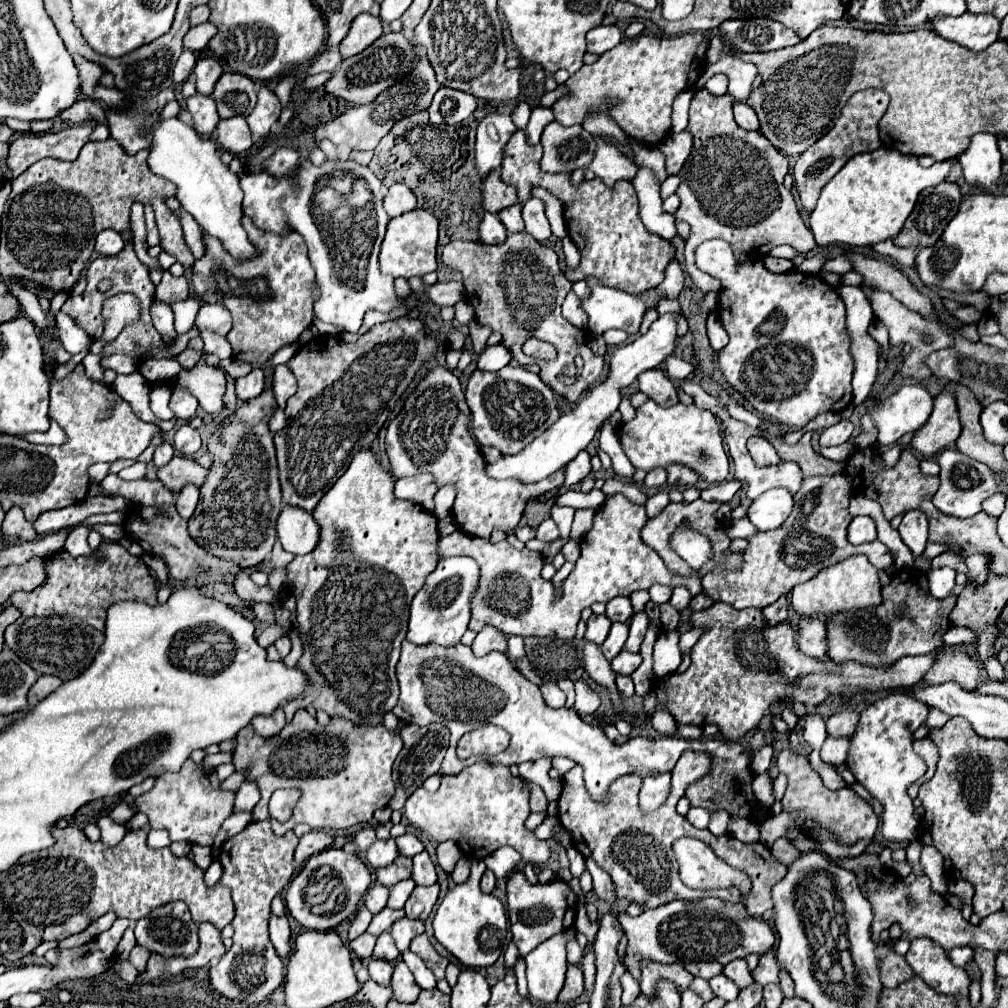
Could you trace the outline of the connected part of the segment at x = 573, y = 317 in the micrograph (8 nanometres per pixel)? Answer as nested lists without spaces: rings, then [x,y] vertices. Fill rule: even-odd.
[[[573,291],[567,294],[562,304],[562,314],[572,325],[587,331],[588,317],[580,306],[580,299]]]

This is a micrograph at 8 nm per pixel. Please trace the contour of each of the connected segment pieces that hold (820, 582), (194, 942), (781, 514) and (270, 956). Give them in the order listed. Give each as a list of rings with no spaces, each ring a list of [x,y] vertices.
[[[852,556],[850,560],[842,560],[842,564],[834,564],[822,572],[818,572],[812,580],[794,586],[792,590],[792,608],[798,616],[814,616],[822,622],[826,618],[836,616],[838,612],[860,610],[860,608],[876,608],[882,604],[882,586],[880,586],[880,570],[874,568],[866,556]]]
[[[174,902],[174,904],[154,908],[148,916],[136,922],[134,932],[140,946],[166,958],[168,956],[194,956],[194,952],[198,950],[198,924],[192,920],[190,910],[184,902]]]
[[[784,488],[768,490],[750,504],[748,518],[758,530],[774,530],[786,522],[794,508],[792,494]]]
[[[252,822],[240,834],[228,838],[220,846],[220,864],[224,868],[220,884],[232,892],[236,916],[232,920],[234,944],[218,960],[218,964],[210,968],[210,986],[228,1000],[258,1006],[284,984],[284,964],[270,944],[268,920],[270,902],[282,892],[284,886],[288,886],[294,874],[292,860],[296,846],[298,838],[294,832],[276,836],[270,828],[270,822]]]

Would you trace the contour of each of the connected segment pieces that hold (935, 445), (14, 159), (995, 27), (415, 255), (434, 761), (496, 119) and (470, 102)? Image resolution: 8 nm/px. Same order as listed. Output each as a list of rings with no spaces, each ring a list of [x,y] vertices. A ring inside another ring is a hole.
[[[944,388],[934,398],[934,410],[928,422],[916,432],[912,446],[924,456],[934,456],[942,448],[948,448],[960,436],[960,416],[956,406],[956,396],[952,388]]]
[[[70,126],[60,132],[44,132],[44,134],[24,134],[10,144],[10,178],[20,176],[26,168],[42,158],[58,158],[58,160],[74,160],[78,158],[82,146],[90,140],[92,126]]]
[[[964,12],[962,16],[936,16],[932,22],[928,22],[930,28],[960,46],[966,46],[970,50],[986,50],[992,42],[998,40],[1000,32],[1000,20],[990,14],[972,14]]]
[[[422,208],[410,210],[404,216],[392,218],[380,248],[380,270],[394,278],[424,276],[436,270],[436,240],[438,240],[438,218]]]
[[[408,724],[408,726],[400,728],[400,736],[404,740],[404,748],[398,754],[398,758],[394,762],[394,772],[392,772],[394,782],[396,782],[396,794],[390,800],[392,810],[402,810],[406,796],[410,796],[416,788],[420,788],[428,776],[432,776],[440,770],[440,764],[444,760],[448,740],[450,740],[450,732],[442,724],[428,724],[428,726]]]
[[[490,112],[486,114],[476,128],[476,146],[474,146],[474,168],[480,178],[486,178],[490,172],[498,170],[504,160],[504,148],[516,126],[510,114]]]
[[[442,86],[434,94],[434,100],[428,108],[430,122],[434,122],[434,124],[458,124],[458,122],[466,120],[476,110],[476,106],[478,106],[476,96]]]

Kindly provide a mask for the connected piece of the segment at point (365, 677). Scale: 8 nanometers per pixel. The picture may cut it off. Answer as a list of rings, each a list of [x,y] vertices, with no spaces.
[[[360,450],[352,458],[346,474],[326,492],[312,514],[322,526],[320,542],[310,554],[296,556],[288,564],[288,588],[298,602],[298,632],[304,642],[304,654],[296,666],[310,676],[312,688],[306,696],[284,706],[286,720],[298,708],[314,706],[332,718],[338,716],[358,726],[374,726],[398,702],[396,664],[400,644],[406,636],[410,602],[438,564],[438,520],[420,504],[394,496],[392,476],[374,460],[370,450]]]

